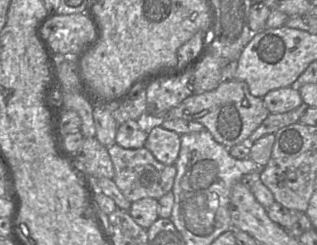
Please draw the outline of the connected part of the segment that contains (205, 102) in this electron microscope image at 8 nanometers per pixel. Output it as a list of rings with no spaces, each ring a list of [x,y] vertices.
[[[241,80],[224,81],[212,91],[192,94],[163,116],[145,115],[149,127],[161,126],[164,120],[184,119],[201,123],[219,144],[230,148],[246,142],[256,128],[270,114],[262,98],[252,96],[246,82]]]

